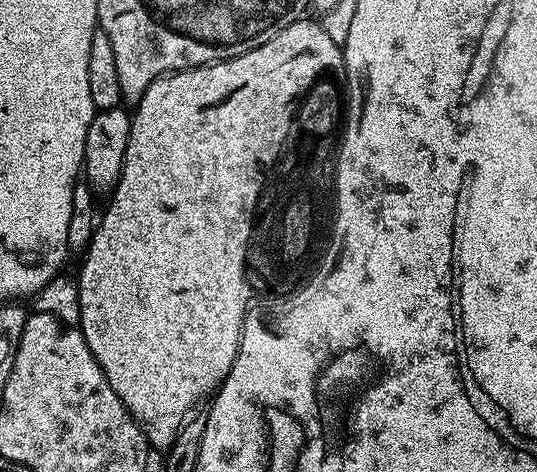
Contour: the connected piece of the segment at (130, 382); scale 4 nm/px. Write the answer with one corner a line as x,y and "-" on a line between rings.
301,17
296,23
290,23
285,29
281,29
281,33
277,33
277,37
273,37
269,41
265,41
265,45
257,45
257,49
249,49
249,53
241,53
232,59
224,59
221,63
206,63
204,67
191,67
188,71
176,71
170,75
164,75
163,78
153,81
153,85
149,85
149,89
145,89
145,93
134,104
133,114
131,115
131,132
129,133
129,145
125,149
125,161
121,169
121,177
114,191
110,192
109,199
111,204
107,207
107,212
102,212
101,218
98,220
95,228
95,235
91,238
91,243
87,246
85,254
82,256
83,268
77,274
77,282
80,295
80,321
77,324
82,331
85,341
89,345
89,349
93,353
93,357
97,361
97,365
105,373
105,377
109,381
109,385
113,385
113,393
117,393
117,397
121,397
121,401
125,405
125,409
131,414
136,425
143,430
143,435
152,448
160,447
166,449
173,445
173,441
177,437
177,433
181,429
183,422
187,420
188,415
196,410
195,407
203,398
214,396
219,386
225,381
225,377
229,373
229,369
233,365
233,361
239,352
239,338
243,332
243,318
247,316
247,312
251,310
253,304
259,301
262,295
283,295
282,297
290,297
295,294
299,288
305,286
313,276
322,271
328,263
331,262
331,237
333,234
333,188
335,186
335,177
333,174
332,164
327,163
327,159
323,156
323,147
314,139
311,134
314,133
315,127
311,123
323,123
323,127
327,131
331,131
335,127
335,118
340,118
341,103
334,99
331,95
303,95
315,83
315,78
322,71
331,71
342,68
343,65
343,49
338,43
334,43
329,38
329,33
325,33
322,22
315,23
308,17

